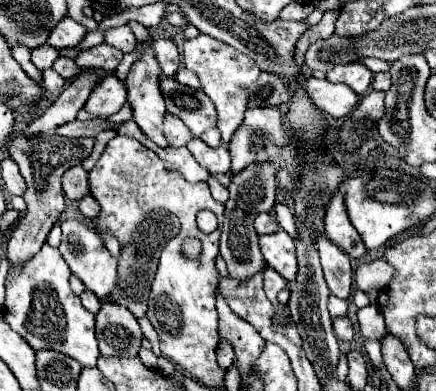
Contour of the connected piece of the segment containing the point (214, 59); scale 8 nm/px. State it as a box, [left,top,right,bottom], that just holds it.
[182,34,260,144]

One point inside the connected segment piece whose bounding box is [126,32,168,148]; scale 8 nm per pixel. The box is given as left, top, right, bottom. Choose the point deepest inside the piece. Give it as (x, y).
(143, 83)

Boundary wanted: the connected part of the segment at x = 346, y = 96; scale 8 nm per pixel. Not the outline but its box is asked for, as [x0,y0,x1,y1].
[306,78,360,118]

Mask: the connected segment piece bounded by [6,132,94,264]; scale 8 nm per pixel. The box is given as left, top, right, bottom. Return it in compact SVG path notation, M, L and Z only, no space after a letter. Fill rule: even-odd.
M14 132L12 140L6 144L6 150L10 158L18 164L28 190L24 194L24 200L28 204L26 216L22 216L14 226L12 226L12 238L8 242L8 252L6 258L12 264L22 264L24 260L30 260L40 246L46 242L46 236L54 222L60 218L64 210L64 192L60 178L62 174L86 160L92 152L94 138L80 138L80 140L68 140L58 134L44 134L44 136L24 136L24 132Z

